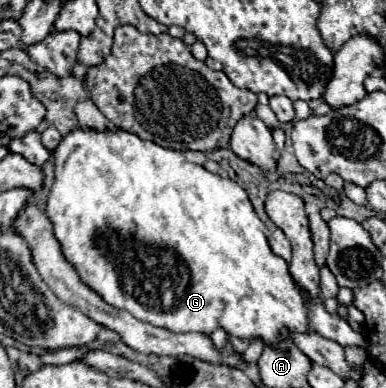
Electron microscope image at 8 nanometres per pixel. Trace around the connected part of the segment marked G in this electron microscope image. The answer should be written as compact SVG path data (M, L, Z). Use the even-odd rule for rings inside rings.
M82 128L82 134L66 134L60 144L54 148L54 184L50 188L48 194L48 204L46 204L46 216L50 218L52 226L54 226L54 236L62 246L62 254L64 258L78 270L78 274L82 276L82 280L94 290L98 292L110 306L122 308L126 312L130 312L134 318L154 324L154 326L162 326L168 328L172 332L202 332L202 334L212 334L216 328L224 328L228 330L228 334L238 336L238 338L262 338L266 344L276 342L276 340L284 340L286 338L286 328L290 332L308 332L308 320L306 320L306 306L304 306L304 298L306 294L294 284L290 272L288 272L288 264L274 256L268 240L266 240L266 226L264 222L258 218L258 214L254 212L254 206L250 204L250 198L246 194L246 190L240 184L234 184L234 180L230 178L222 178L220 174L212 174L208 172L204 166L192 164L186 160L186 156L178 150L168 150L162 148L154 142L142 140L140 136L136 136L134 132L126 132L120 128L114 130L94 130L94 128ZM112 230L118 236L122 236L122 240L134 240L134 244L144 244L146 246L146 258L144 258L144 276L138 274L130 274L130 282L120 282L120 274L122 274L122 264L114 264L110 252L106 252L106 232ZM140 278L148 280L148 294L146 298L138 298L140 292Z

